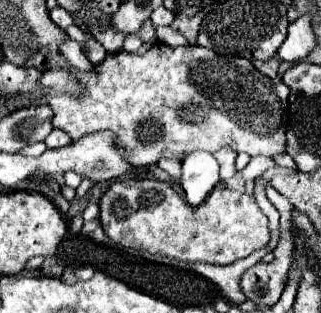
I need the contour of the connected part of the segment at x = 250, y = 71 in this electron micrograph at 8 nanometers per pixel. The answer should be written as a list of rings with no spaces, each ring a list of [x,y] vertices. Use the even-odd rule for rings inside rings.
[[[155,43],[143,55],[131,55],[119,51],[115,55],[107,55],[107,59],[97,65],[91,73],[75,71],[77,79],[85,85],[87,93],[83,97],[41,97],[37,105],[51,105],[55,119],[53,127],[63,129],[69,137],[81,139],[83,135],[95,131],[115,131],[119,145],[127,153],[127,161],[135,167],[155,165],[161,157],[183,161],[191,151],[209,151],[215,153],[221,147],[231,147],[235,153],[249,155],[265,155],[273,157],[285,153],[287,137],[285,137],[285,113],[289,107],[289,87],[281,79],[269,79],[259,73],[253,63],[245,57],[223,57],[215,55],[215,51],[203,47],[169,47],[163,43]]]

